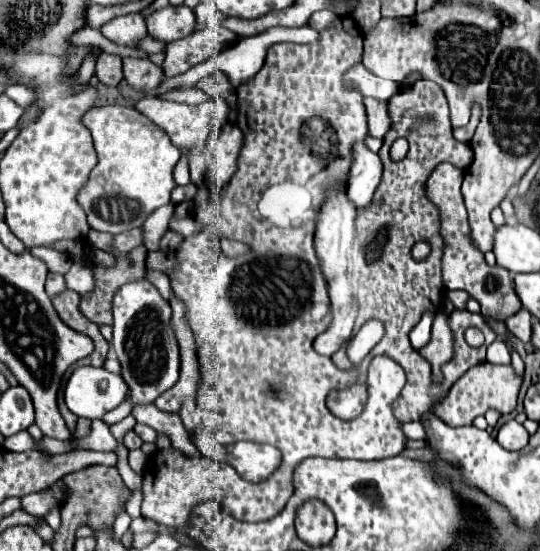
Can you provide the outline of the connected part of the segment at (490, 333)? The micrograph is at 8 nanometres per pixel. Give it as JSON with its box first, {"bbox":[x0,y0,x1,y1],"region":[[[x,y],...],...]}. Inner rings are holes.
{"bbox":[327,79,497,423],"region":[[[419,79],[411,87],[393,95],[389,99],[389,115],[393,119],[393,125],[389,133],[385,135],[383,147],[379,151],[379,157],[385,167],[383,181],[379,189],[375,191],[373,203],[367,209],[357,211],[357,221],[355,221],[357,235],[353,243],[353,287],[355,287],[355,297],[359,303],[357,321],[367,321],[371,317],[377,317],[385,323],[387,335],[375,345],[375,349],[361,363],[357,383],[349,389],[333,391],[327,397],[327,407],[339,419],[355,419],[367,403],[367,367],[375,355],[387,355],[393,361],[397,361],[407,375],[407,383],[401,395],[392,403],[395,419],[405,423],[405,421],[419,421],[421,415],[433,405],[439,393],[449,389],[467,369],[485,361],[485,349],[497,339],[497,335],[493,329],[489,329],[483,315],[475,315],[469,311],[453,313],[449,319],[451,319],[453,337],[455,337],[455,357],[453,361],[441,367],[443,383],[433,381],[431,365],[427,363],[425,357],[421,357],[411,347],[409,331],[421,321],[421,315],[425,311],[441,309],[441,301],[445,295],[445,287],[441,279],[441,255],[443,255],[441,213],[435,203],[429,203],[429,197],[425,195],[425,183],[429,175],[433,173],[433,167],[437,167],[443,161],[449,161],[461,169],[467,169],[473,159],[473,153],[469,145],[459,143],[453,137],[445,93],[433,81]],[[427,117],[431,117],[433,123],[421,123],[421,119],[427,119]],[[399,137],[407,137],[409,153],[403,161],[393,161],[389,155],[389,149],[393,141]],[[421,239],[431,243],[431,255],[421,263],[413,263],[413,257],[409,251],[413,243]],[[471,325],[479,327],[485,335],[485,345],[479,349],[469,347],[463,339],[465,329]]]}

